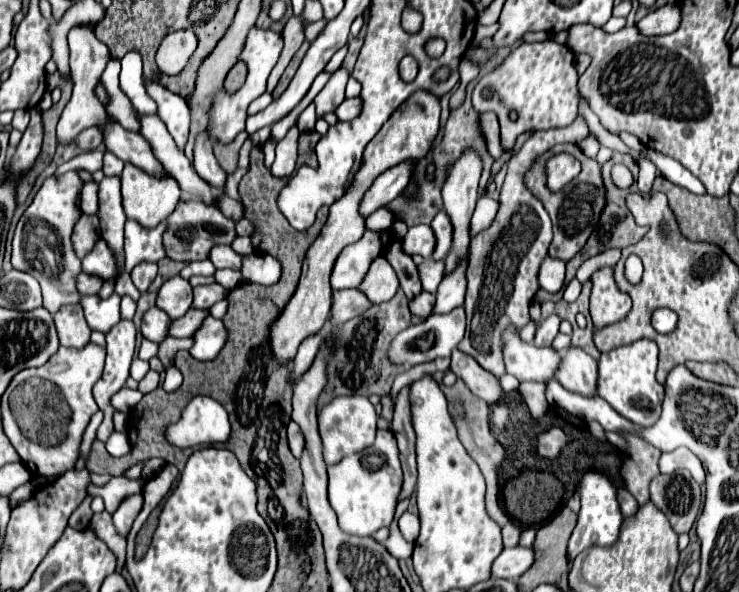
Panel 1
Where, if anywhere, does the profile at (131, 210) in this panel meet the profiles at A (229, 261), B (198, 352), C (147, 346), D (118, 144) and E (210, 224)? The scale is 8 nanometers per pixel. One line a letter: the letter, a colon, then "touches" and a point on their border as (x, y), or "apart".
A: apart
B: apart
C: apart
D: touches (144, 171)
E: touches (172, 211)

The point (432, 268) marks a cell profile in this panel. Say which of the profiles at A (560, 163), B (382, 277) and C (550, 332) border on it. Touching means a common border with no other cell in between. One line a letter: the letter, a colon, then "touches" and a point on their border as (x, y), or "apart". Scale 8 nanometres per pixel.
A: apart
B: apart
C: apart

